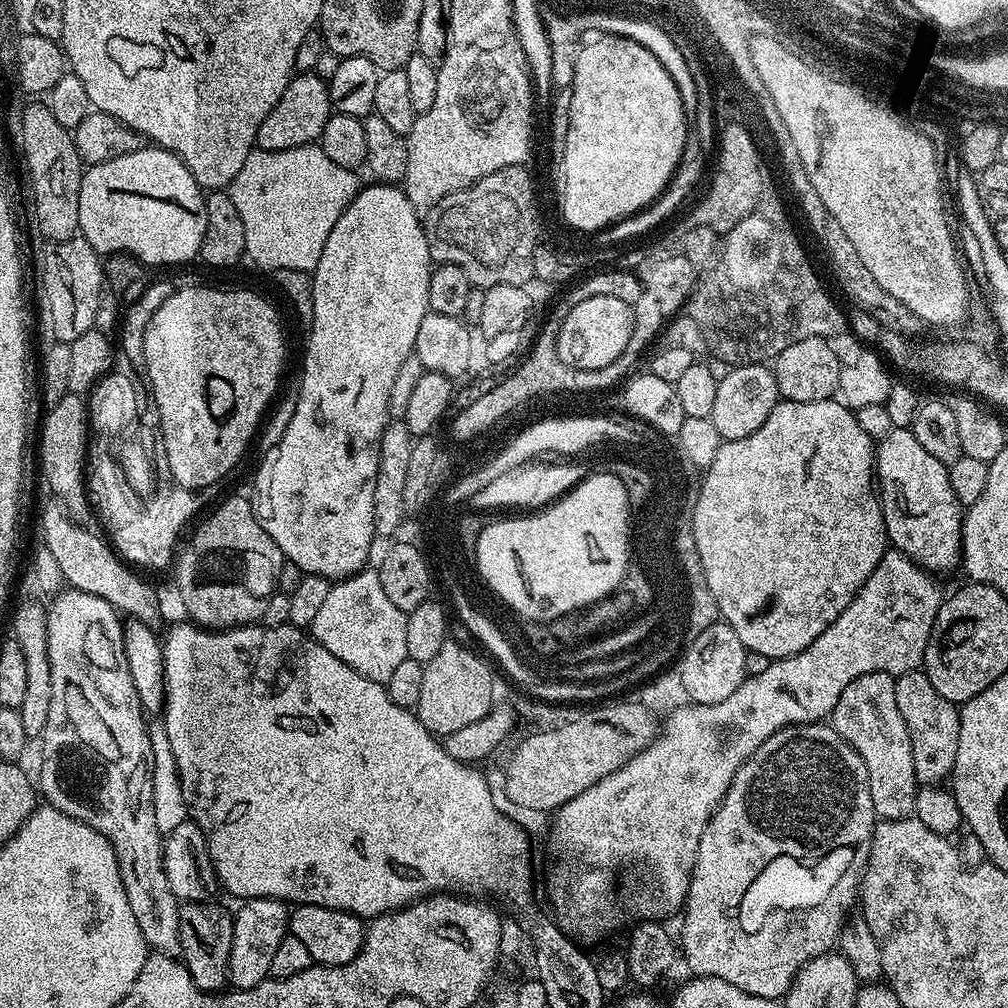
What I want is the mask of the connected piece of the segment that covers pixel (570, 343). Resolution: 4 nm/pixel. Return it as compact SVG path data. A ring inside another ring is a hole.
M595 296L586 298L586 302L578 302L578 306L574 306L560 323L556 343L558 358L562 358L566 366L582 370L598 370L609 366L626 350L626 342L630 342L630 334L634 330L633 311L633 305L613 296Z

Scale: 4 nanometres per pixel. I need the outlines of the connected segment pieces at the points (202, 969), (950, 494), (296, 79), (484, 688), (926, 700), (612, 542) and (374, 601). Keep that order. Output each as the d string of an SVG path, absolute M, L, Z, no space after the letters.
M185 903L180 910L178 934L180 935L180 956L190 978L203 992L219 993L229 983L228 963L232 945L233 913L227 912L220 904L212 903Z
M893 427L891 432L879 437L874 448L874 480L878 485L880 508L884 511L884 525L888 531L889 545L903 556L909 556L925 572L957 571L962 560L962 537L964 534L964 512L954 498L954 488L950 486L948 465L938 462L914 438L911 427Z
M312 72L293 75L282 98L278 98L274 110L270 110L266 118L262 118L262 126L258 126L255 147L262 152L277 152L297 148L303 144L316 144L328 117L333 115L333 112L326 81Z
M449 642L424 665L422 698L418 698L414 711L437 737L446 737L454 730L462 730L462 726L470 726L470 722L478 722L493 707L492 672L487 662L470 649Z
M923 670L899 673L896 676L894 698L898 702L898 710L902 710L902 718L910 734L910 750L914 754L914 774L917 781L924 786L936 786L947 781L951 777L954 762L958 758L959 707L953 701L942 698L942 694L938 694L938 690L930 686L930 678Z
M606 470L606 472L594 473L593 471L571 491L548 504L543 510L537 511L535 514L520 514L517 524L496 524L489 531L481 530L477 539L476 563L480 565L480 568L484 568L484 577L492 580L496 592L500 592L500 596L504 596L504 600L516 604L516 608L520 608L520 612L528 612L528 616L552 616L556 620L559 616L569 616L571 612L587 610L616 591L616 579L620 576L620 568L624 568L624 515L628 511L626 486L615 476L614 472Z
M364 568L355 575L333 583L322 600L321 609L309 624L312 639L325 646L330 654L346 662L364 678L385 685L399 663L406 660L407 613L394 605L382 588L379 573Z

